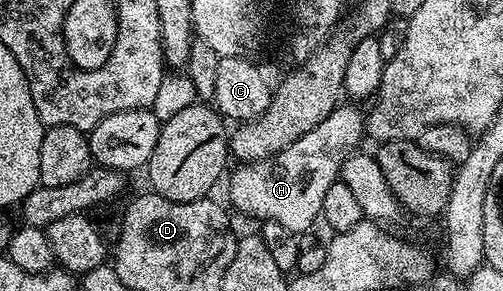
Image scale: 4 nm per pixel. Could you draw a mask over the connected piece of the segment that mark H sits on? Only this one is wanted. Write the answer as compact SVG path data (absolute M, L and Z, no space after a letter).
M340 104L337 106L336 110L332 111L331 114L327 116L319 124L319 126L313 127L311 130L307 132L305 135L301 135L299 139L291 144L291 146L285 148L277 155L273 155L271 158L261 159L255 161L255 163L249 163L240 165L237 167L238 169L228 177L229 180L229 198L232 204L241 212L253 216L255 218L259 218L260 221L277 221L281 226L287 228L287 230L291 230L294 235L298 236L302 234L302 232L310 231L315 225L314 222L317 222L320 219L322 204L324 195L327 194L327 190L330 189L331 185L338 181L340 177L341 168L346 163L346 161L353 155L353 153L362 145L360 144L361 140L364 141L365 138L365 124L364 124L364 113L359 112L355 107L356 105L350 104L351 106L347 106L347 104Z

